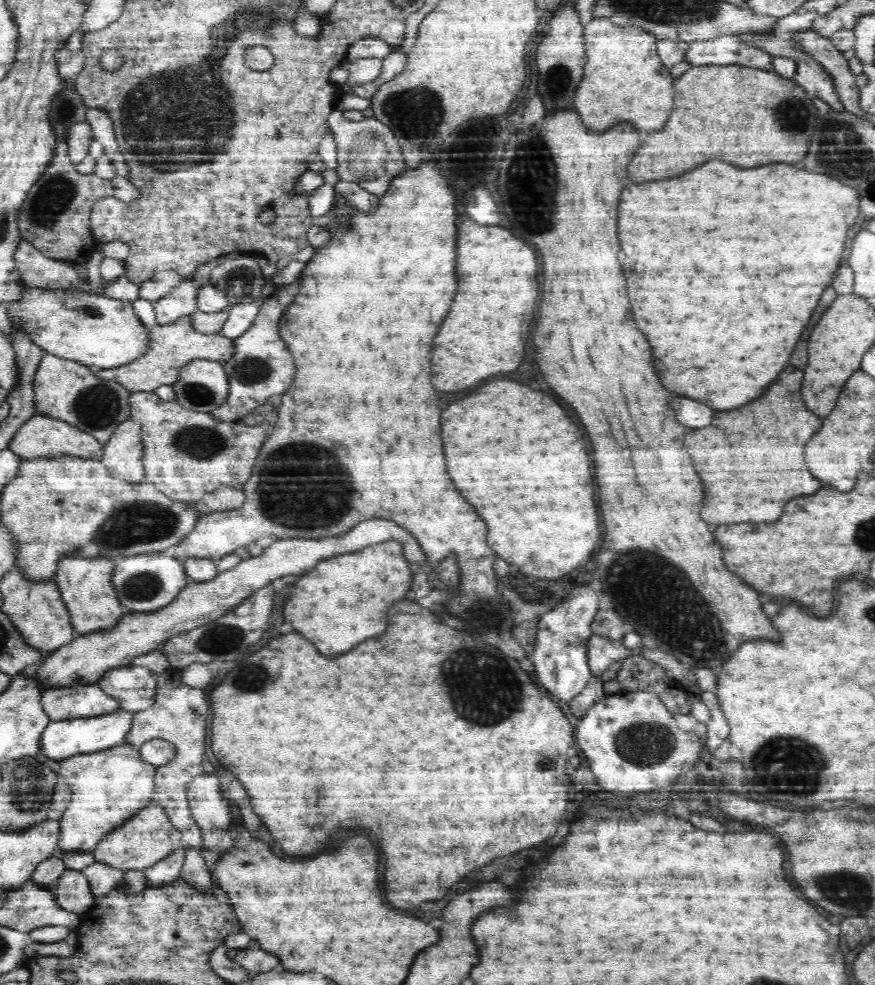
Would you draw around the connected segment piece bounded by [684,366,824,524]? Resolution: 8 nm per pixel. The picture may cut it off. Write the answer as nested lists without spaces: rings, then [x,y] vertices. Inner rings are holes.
[[[788,366],[766,390],[766,394],[758,398],[758,402],[746,404],[730,412],[716,412],[710,426],[684,436],[688,452],[694,460],[692,464],[704,482],[706,510],[700,510],[704,522],[732,524],[732,520],[756,520],[756,524],[760,524],[768,520],[778,520],[784,504],[788,504],[792,496],[808,496],[823,487],[808,472],[808,466],[804,462],[804,446],[816,434],[824,418],[816,416],[800,398],[802,376],[802,370]],[[722,504],[734,504],[734,508],[746,510],[722,510]]]

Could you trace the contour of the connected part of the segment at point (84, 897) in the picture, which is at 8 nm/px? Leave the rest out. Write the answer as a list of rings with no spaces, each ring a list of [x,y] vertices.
[[[67,868],[52,889],[58,905],[78,916],[90,910],[96,901],[81,871]]]

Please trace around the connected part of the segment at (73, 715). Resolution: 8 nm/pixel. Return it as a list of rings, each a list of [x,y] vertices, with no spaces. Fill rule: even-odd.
[[[98,684],[42,690],[41,703],[49,721],[98,718],[122,710],[119,701],[108,696]]]

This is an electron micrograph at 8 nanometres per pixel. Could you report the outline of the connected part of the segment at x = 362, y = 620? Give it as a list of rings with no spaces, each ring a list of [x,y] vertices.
[[[394,540],[374,544],[356,554],[324,560],[296,582],[284,604],[284,620],[292,624],[294,630],[300,628],[324,656],[348,652],[356,644],[384,632],[390,606],[402,598],[412,584],[409,563],[402,554],[402,544]]]

